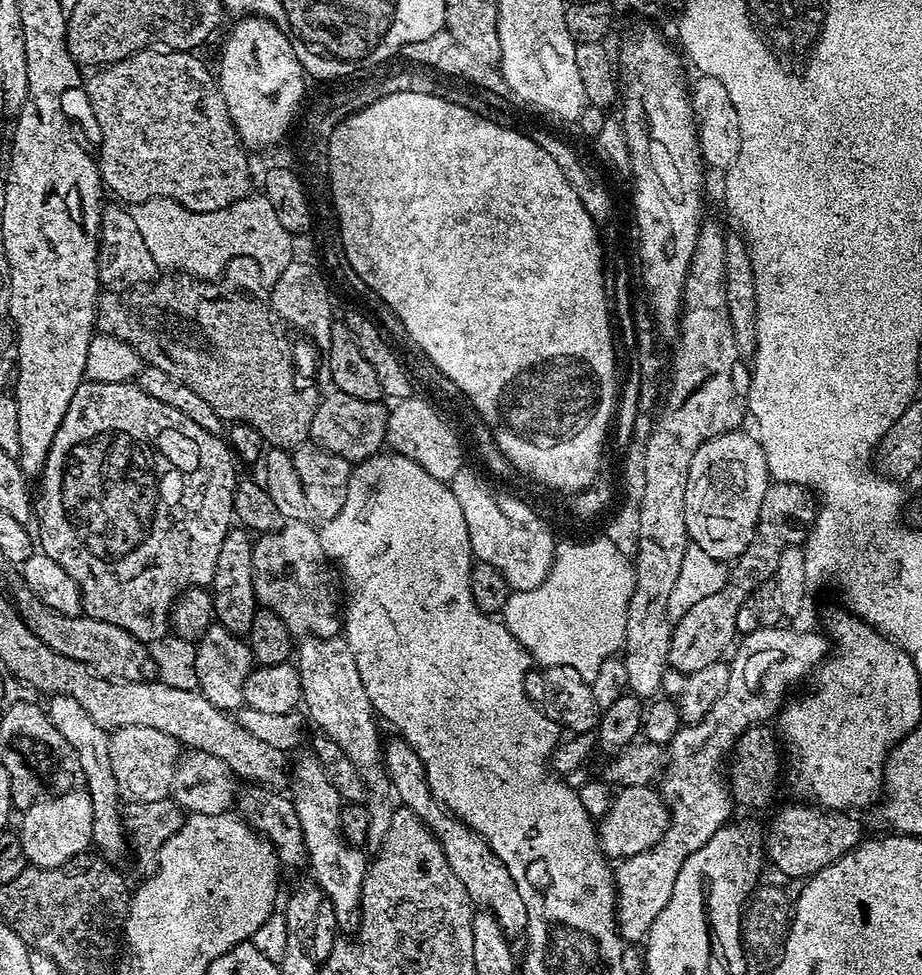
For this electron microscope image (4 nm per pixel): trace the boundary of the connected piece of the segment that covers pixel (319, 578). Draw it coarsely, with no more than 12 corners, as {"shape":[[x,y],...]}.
{"shape":[[319,531],[254,543],[254,594],[293,637],[339,637],[342,592]]}

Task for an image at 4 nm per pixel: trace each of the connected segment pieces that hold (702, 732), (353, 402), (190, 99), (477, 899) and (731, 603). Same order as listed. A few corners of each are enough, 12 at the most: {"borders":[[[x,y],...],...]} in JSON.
{"borders":[[[822,633],[739,637],[726,690],[666,746],[666,834],[614,868],[629,945],[733,819],[732,747],[829,655]],[[329,391],[311,439],[353,462],[385,447],[389,409]],[[192,52],[101,67],[88,100],[117,201],[222,210],[253,191]],[[387,741],[399,803],[438,838],[472,902],[510,938],[528,910],[493,848],[436,799],[422,758]],[[769,483],[754,538],[722,590],[675,621],[674,668],[706,670],[738,610],[808,539],[817,497]]]}

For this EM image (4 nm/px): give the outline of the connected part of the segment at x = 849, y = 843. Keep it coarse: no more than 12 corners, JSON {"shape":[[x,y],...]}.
{"shape":[[796,802],[773,818],[767,859],[792,882],[866,839],[855,815]]}

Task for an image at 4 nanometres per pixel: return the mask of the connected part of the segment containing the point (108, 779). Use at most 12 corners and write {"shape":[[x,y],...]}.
{"shape":[[74,698],[46,704],[93,803],[95,851],[120,862],[122,801],[109,733]]}

